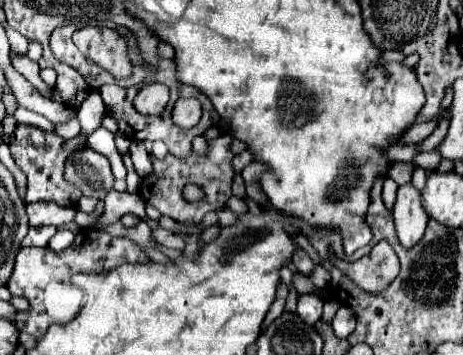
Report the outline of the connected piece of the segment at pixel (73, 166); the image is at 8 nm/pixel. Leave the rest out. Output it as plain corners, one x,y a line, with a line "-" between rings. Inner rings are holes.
90,147
80,149
66,159
64,179
78,187
82,195
94,199
98,199
98,195
108,195
114,189
116,181
108,159

